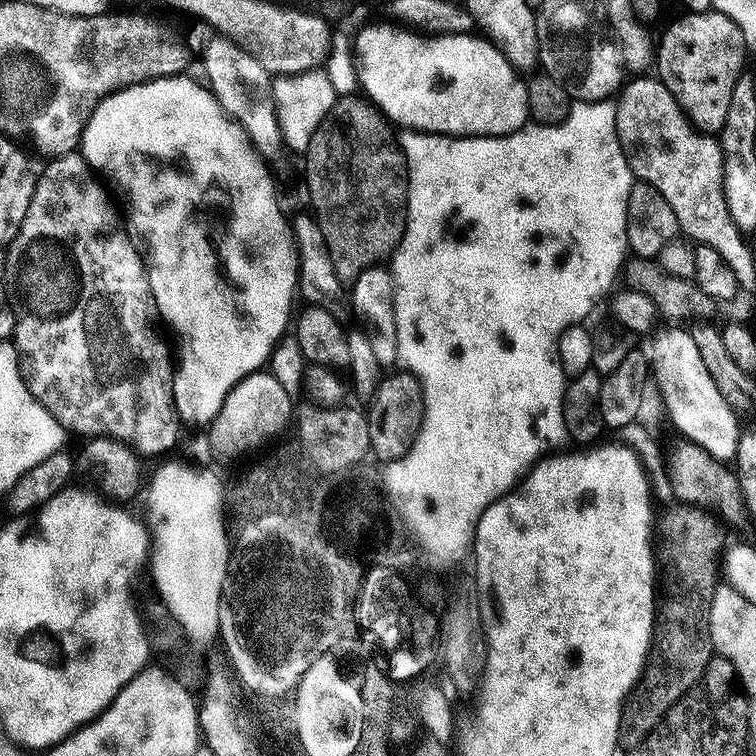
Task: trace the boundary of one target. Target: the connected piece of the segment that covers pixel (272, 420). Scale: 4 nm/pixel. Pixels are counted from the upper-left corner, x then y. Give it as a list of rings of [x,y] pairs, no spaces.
[[[268,370],[252,372],[229,390],[228,396],[221,404],[221,409],[211,420],[207,429],[209,444],[219,459],[226,456],[243,454],[244,448],[253,448],[260,440],[272,436],[283,425],[287,415],[287,403],[284,390],[278,379]]]

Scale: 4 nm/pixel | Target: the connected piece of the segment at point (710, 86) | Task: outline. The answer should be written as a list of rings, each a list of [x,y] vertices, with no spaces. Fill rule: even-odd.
[[[715,10],[683,15],[658,36],[654,68],[688,121],[700,132],[716,134],[726,122],[734,86],[746,72],[742,30],[726,14]]]

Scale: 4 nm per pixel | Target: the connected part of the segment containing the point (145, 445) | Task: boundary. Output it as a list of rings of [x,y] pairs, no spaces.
[[[79,151],[49,159],[45,164],[48,165],[45,166],[44,172],[42,168],[39,173],[32,201],[26,210],[26,218],[22,218],[22,226],[9,244],[8,257],[2,266],[4,272],[2,282],[8,287],[8,303],[11,304],[12,312],[16,315],[14,343],[17,352],[20,353],[20,373],[23,374],[32,397],[63,426],[65,433],[77,432],[78,435],[84,436],[83,438],[109,436],[112,440],[120,440],[121,443],[128,445],[141,457],[160,456],[175,446],[176,439],[180,436],[182,421],[175,406],[174,352],[172,348],[168,349],[163,334],[156,329],[156,324],[161,323],[160,311],[156,309],[154,294],[150,290],[145,257],[137,241],[130,235],[118,204],[116,209],[115,202],[108,197],[108,192],[104,189],[105,181],[93,172]]]

